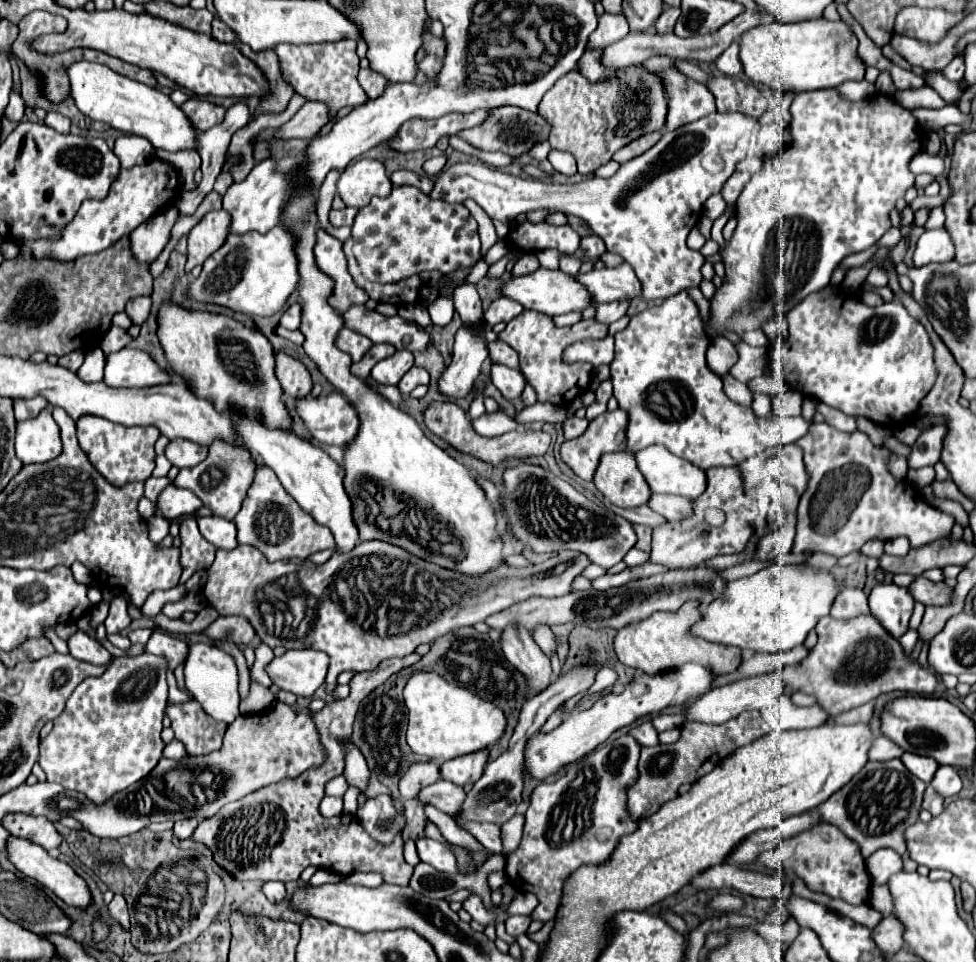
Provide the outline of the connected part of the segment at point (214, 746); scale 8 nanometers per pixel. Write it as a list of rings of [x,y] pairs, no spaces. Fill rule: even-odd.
[[[195,699],[187,703],[169,703],[165,713],[171,719],[175,739],[185,745],[189,755],[205,755],[221,749],[227,725],[207,717]]]

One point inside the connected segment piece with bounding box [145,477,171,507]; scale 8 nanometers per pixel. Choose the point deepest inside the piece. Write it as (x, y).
(154, 485)

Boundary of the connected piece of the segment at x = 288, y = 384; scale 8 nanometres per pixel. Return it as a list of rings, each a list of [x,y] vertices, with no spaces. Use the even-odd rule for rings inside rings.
[[[277,353],[275,355],[275,375],[287,397],[299,399],[311,393],[311,385],[313,385],[311,375],[299,359],[287,353]]]

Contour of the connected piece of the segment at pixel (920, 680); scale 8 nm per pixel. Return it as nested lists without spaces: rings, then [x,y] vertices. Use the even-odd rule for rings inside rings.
[[[873,615],[855,617],[849,621],[837,621],[831,617],[823,617],[815,627],[819,641],[811,649],[805,661],[785,667],[781,671],[783,679],[795,689],[803,693],[811,693],[817,697],[817,703],[829,711],[831,717],[859,707],[881,693],[889,691],[915,691],[931,695],[937,687],[937,679],[919,667],[919,663],[911,663],[903,653],[899,641],[895,641]]]

